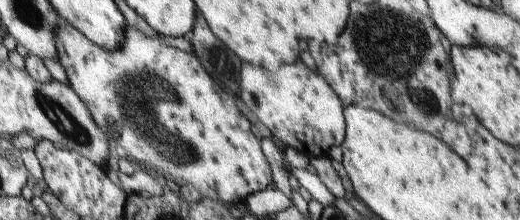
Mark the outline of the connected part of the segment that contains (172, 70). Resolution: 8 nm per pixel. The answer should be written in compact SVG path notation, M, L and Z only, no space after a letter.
M59 17L57 28L55 29L55 40L58 50L58 61L62 65L70 86L74 88L74 91L82 98L82 101L86 102L89 106L89 110L96 118L98 125L101 126L106 132L106 137L114 139L116 133L120 135L120 131L124 127L132 129L134 133L138 133L138 137L142 137L158 155L164 155L166 157L166 167L168 171L174 175L174 173L180 173L180 179L182 183L188 183L192 185L199 192L202 200L208 198L217 202L225 203L238 203L242 201L246 195L252 195L254 192L261 189L268 188L270 185L270 168L266 159L264 159L263 153L260 153L260 145L258 145L258 139L250 133L250 123L242 117L242 113L238 111L234 99L228 92L224 93L204 71L203 67L200 67L200 63L190 55L190 52L180 51L176 47L170 47L166 43L162 43L162 39L156 37L148 37L145 33L138 31L138 29L127 28L124 35L124 43L122 47L114 48L111 50L104 49L102 46L96 45L93 41L90 41L89 37L86 37L82 30L76 29L68 20Z

